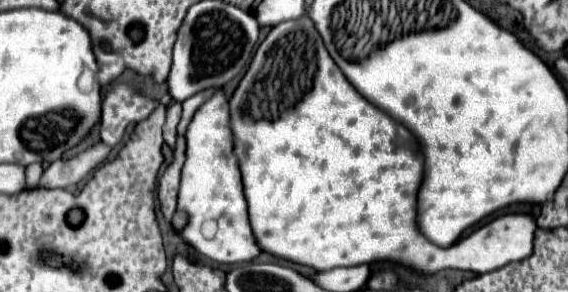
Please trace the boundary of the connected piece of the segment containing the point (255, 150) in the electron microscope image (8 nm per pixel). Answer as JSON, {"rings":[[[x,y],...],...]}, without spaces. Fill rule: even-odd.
{"rings":[[[307,17],[297,21],[283,21],[271,29],[267,39],[259,45],[229,105],[235,155],[241,165],[245,199],[249,203],[249,221],[257,243],[271,255],[313,267],[315,271],[375,261],[393,261],[423,275],[433,275],[439,269],[495,271],[511,261],[521,261],[531,255],[533,233],[537,229],[531,215],[497,217],[447,249],[433,245],[423,237],[417,227],[417,193],[423,181],[425,163],[419,141],[407,127],[403,127],[379,107],[367,103],[367,99],[363,99],[363,95],[351,87],[335,61],[329,57],[317,29]],[[283,45],[305,45],[287,47],[287,51],[295,49],[297,53],[313,53],[315,49],[317,69],[313,75],[313,87],[303,95],[303,99],[297,101],[291,109],[281,111],[277,119],[269,119],[267,113],[261,113],[261,109],[255,107],[255,93],[275,93],[273,83],[261,77],[265,77],[265,53],[273,53],[273,47],[279,53],[279,47]]]}

